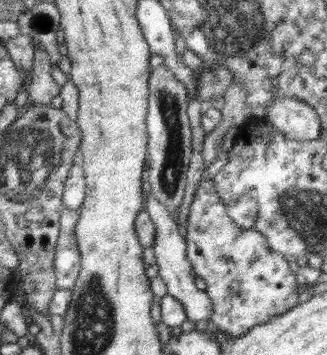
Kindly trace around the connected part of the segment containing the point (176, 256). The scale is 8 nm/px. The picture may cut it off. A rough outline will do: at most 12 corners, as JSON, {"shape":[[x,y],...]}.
{"shape":[[145,199],[157,234],[154,256],[167,292],[193,322],[210,320],[214,304],[195,284],[188,242],[169,210]]}

